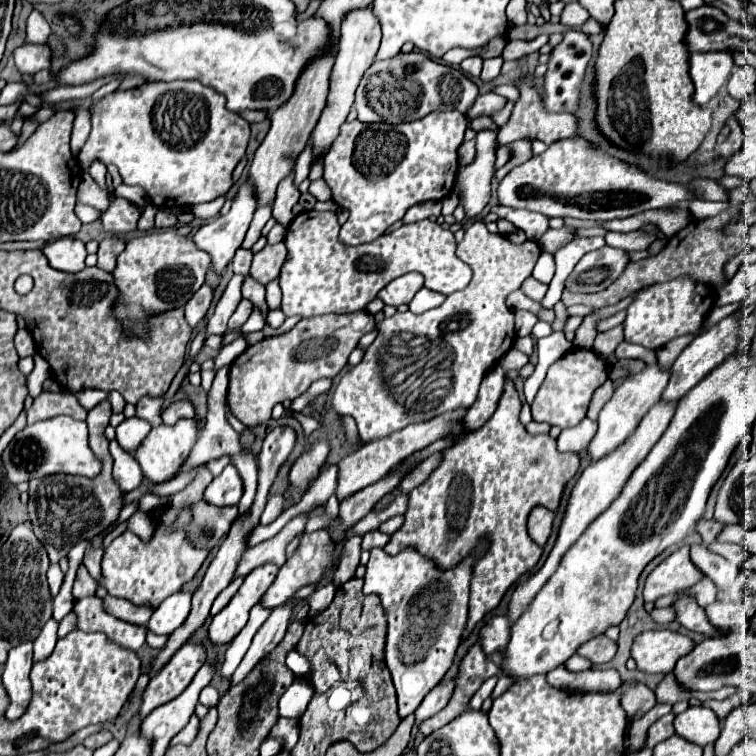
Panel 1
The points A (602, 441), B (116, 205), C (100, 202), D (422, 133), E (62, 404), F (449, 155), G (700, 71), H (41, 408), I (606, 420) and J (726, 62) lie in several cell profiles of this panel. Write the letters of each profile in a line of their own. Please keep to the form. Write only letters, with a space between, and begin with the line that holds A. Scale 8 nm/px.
A I
B
C
D F
E H
G J

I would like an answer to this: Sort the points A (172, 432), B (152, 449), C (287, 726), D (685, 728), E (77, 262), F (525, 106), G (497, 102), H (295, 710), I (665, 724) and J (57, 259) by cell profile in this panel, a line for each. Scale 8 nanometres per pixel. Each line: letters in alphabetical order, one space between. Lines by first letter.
A B
C
D
E J
F
G
H
I

